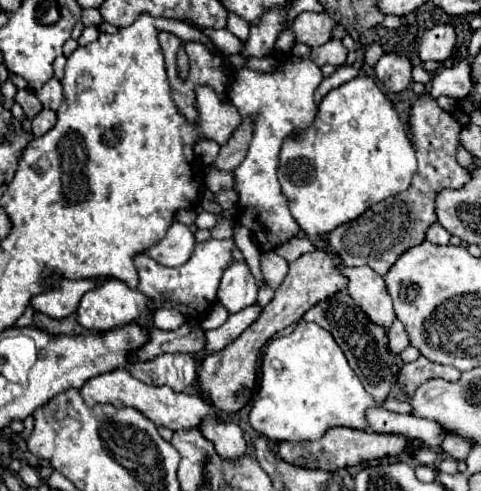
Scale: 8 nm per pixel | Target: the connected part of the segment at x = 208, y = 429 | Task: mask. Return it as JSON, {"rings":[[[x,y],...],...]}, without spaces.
{"rings":[[[221,419],[205,421],[199,429],[205,435],[205,439],[209,439],[215,445],[215,451],[221,459],[237,461],[245,455],[243,431],[235,423],[223,423]]]}

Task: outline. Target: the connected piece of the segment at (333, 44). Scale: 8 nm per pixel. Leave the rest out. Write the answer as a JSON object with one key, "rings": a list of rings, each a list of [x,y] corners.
{"rings":[[[333,39],[321,47],[313,47],[311,49],[311,59],[321,67],[325,63],[331,63],[335,67],[345,65],[347,63],[347,49],[341,45],[341,41]]]}

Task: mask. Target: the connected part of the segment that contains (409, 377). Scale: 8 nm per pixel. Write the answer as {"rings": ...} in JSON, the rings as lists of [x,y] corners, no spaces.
{"rings":[[[419,357],[417,361],[403,365],[403,369],[399,371],[399,377],[397,377],[397,385],[407,395],[413,395],[421,383],[435,379],[435,377],[445,379],[445,381],[457,381],[461,377],[461,371],[455,367],[445,367],[439,363],[431,363],[425,357]]]}

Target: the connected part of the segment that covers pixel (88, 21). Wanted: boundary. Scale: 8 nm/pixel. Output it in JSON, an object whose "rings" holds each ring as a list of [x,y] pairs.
{"rings":[[[83,9],[83,15],[81,15],[81,21],[83,21],[83,25],[87,27],[87,25],[101,25],[103,23],[103,17],[101,17],[101,13],[99,13],[99,9]]]}

